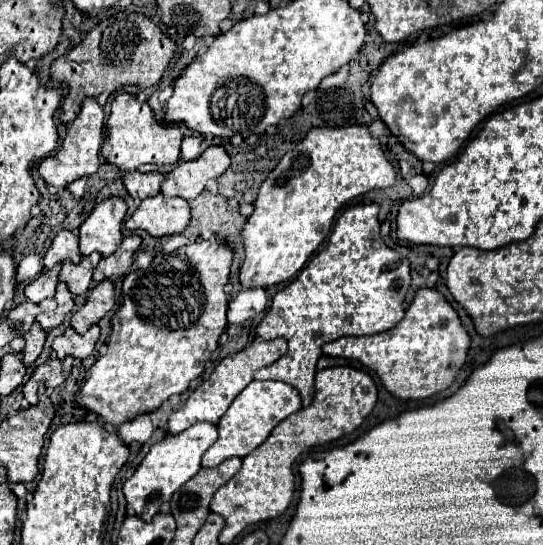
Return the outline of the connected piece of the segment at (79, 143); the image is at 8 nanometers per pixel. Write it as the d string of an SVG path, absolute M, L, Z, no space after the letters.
M95 99L83 101L81 113L69 125L67 135L59 147L59 151L39 163L39 175L49 187L67 187L71 181L89 177L99 169L99 149L103 141L103 107Z

